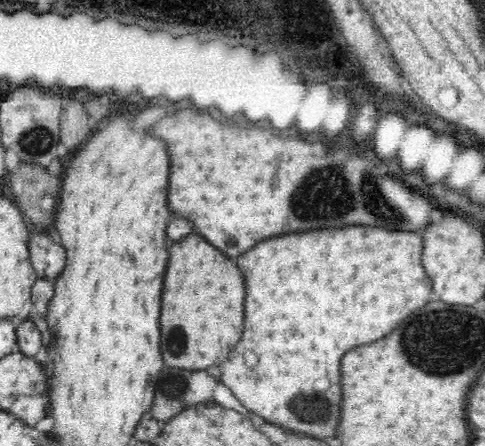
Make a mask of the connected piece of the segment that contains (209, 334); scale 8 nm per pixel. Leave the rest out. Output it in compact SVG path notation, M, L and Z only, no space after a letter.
M188 234L184 240L170 244L170 260L166 270L160 314L160 348L166 367L190 371L218 368L242 336L246 296L244 276L226 254L218 252L198 234Z

